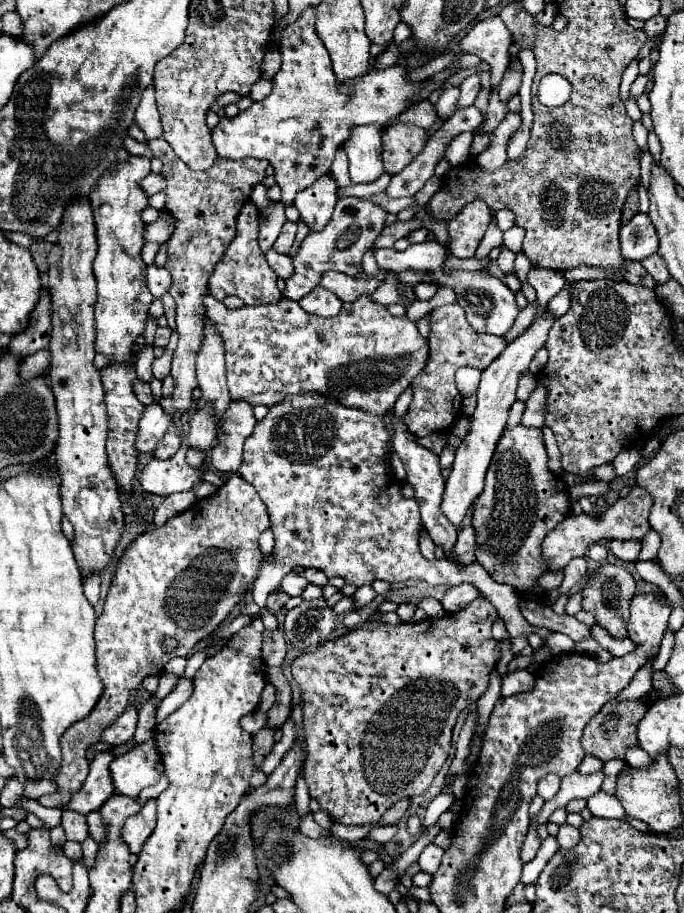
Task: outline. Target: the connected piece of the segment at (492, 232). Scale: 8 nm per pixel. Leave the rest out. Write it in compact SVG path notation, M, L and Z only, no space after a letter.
M492 220L490 226L488 226L488 230L486 230L486 234L484 234L484 238L482 238L482 242L480 242L480 246L478 246L478 250L476 250L476 254L474 254L474 258L478 258L478 260L488 258L490 250L492 250L494 246L500 246L500 244L502 244L502 230L500 230L498 224Z

